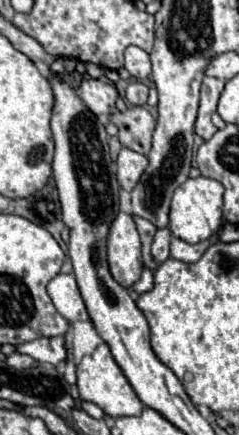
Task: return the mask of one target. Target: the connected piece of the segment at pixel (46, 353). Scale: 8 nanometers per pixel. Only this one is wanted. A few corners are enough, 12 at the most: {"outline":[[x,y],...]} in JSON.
{"outline":[[41,337],[17,351],[39,363],[59,365],[67,357],[65,337]]}

